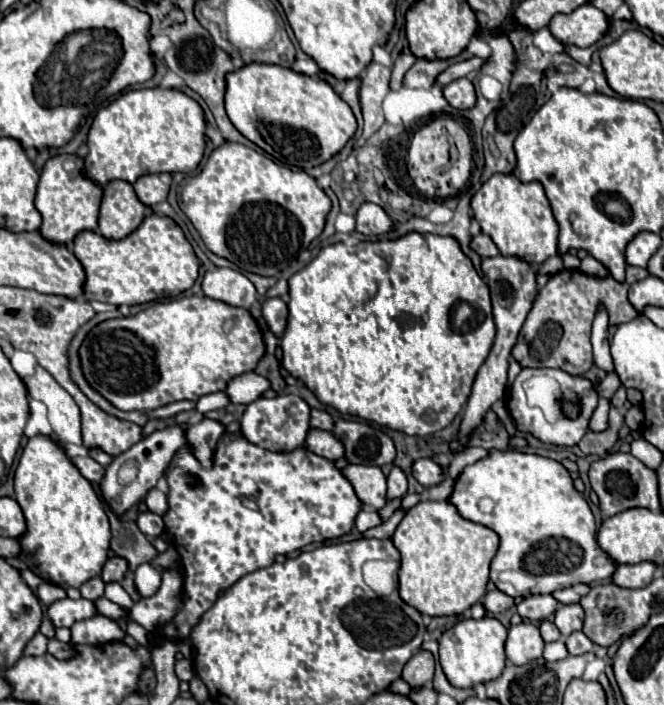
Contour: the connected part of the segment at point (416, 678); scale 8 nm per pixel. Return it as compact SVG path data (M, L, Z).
M424 649L414 653L414 659L410 659L410 663L406 663L402 671L402 679L408 681L414 689L432 681L432 677L434 677L434 655Z

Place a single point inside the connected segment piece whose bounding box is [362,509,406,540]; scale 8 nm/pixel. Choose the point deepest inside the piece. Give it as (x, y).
(385, 531)

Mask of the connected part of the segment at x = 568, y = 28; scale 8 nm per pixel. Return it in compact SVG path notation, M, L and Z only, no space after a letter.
M584 3L568 15L554 15L550 31L564 45L590 47L608 31L608 17L592 3Z

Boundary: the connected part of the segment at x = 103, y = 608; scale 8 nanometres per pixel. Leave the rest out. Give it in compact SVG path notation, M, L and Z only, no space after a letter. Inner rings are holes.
M106 597L96 599L96 601L94 601L94 607L96 607L98 613L102 613L102 615L106 615L106 617L114 619L114 621L118 621L120 617L126 617L126 615L124 615L124 611L122 611L118 605L114 605L112 601L108 601Z

